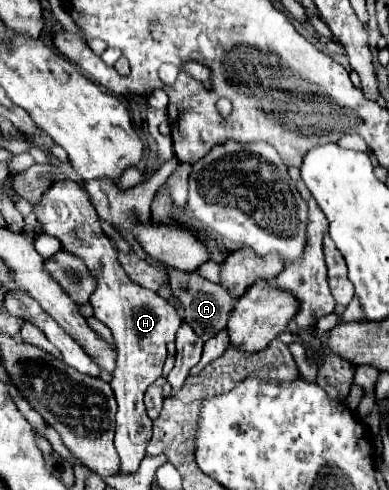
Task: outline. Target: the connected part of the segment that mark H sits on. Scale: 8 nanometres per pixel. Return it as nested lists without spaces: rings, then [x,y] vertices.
[[[55,180],[49,184],[41,202],[35,206],[37,222],[43,230],[59,238],[63,250],[81,258],[87,264],[91,278],[97,282],[95,292],[89,298],[89,304],[95,310],[95,318],[107,324],[113,332],[117,362],[111,378],[111,388],[115,392],[119,410],[117,410],[117,428],[115,428],[115,448],[121,458],[119,474],[135,474],[141,460],[145,458],[145,446],[151,438],[151,418],[143,406],[145,390],[161,376],[167,342],[175,340],[175,332],[181,326],[179,312],[161,298],[157,292],[147,290],[133,282],[123,270],[117,250],[101,228],[97,210],[93,208],[87,192],[73,180]]]

